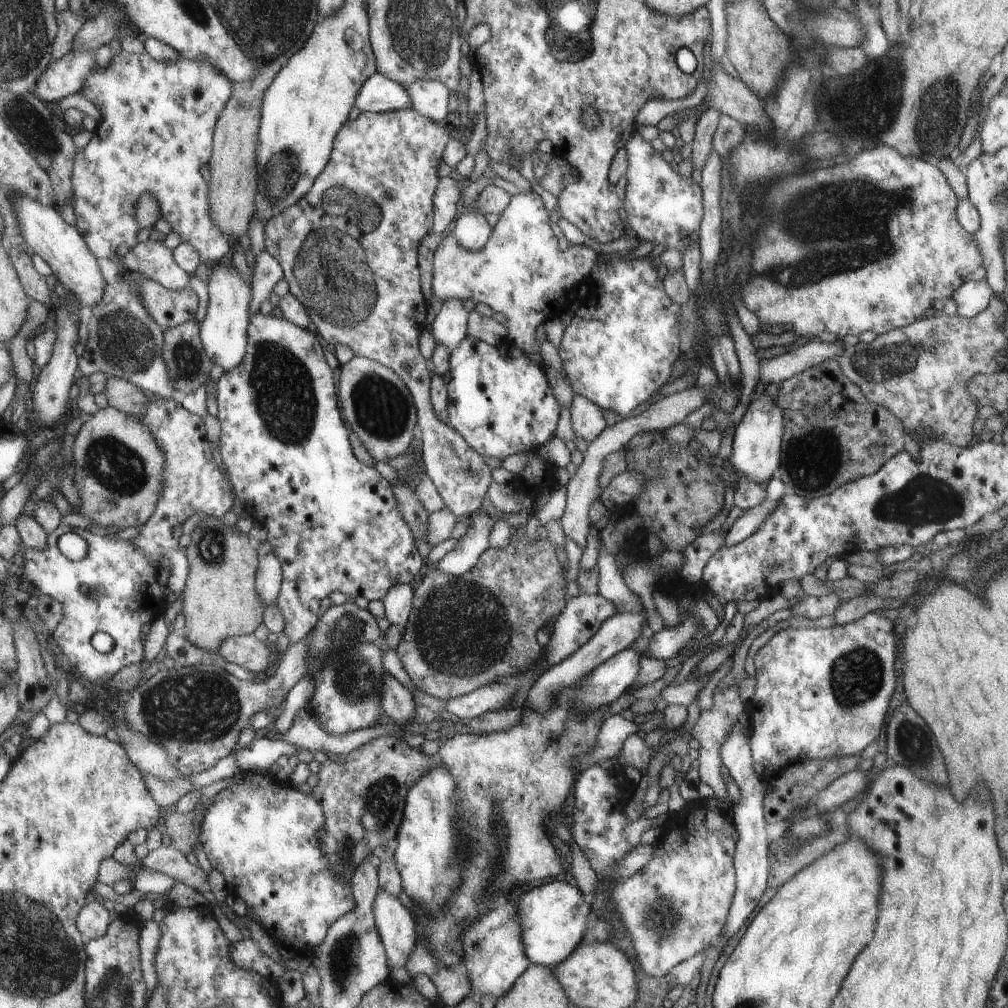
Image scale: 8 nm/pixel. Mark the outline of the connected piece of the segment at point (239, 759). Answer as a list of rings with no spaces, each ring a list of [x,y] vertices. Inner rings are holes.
[[[265,736],[259,738],[258,740],[252,740],[248,746],[245,746],[243,750],[239,750],[236,754],[231,754],[234,756],[237,766],[239,769],[245,773],[252,773],[253,771],[257,772],[266,772],[266,768],[271,766],[277,758],[281,755],[291,756],[295,755],[296,752],[301,749],[298,746],[291,745],[285,741],[280,740],[269,740]]]

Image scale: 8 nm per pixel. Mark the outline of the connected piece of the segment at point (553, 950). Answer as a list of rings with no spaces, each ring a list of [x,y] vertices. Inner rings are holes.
[[[551,880],[521,894],[515,904],[522,945],[531,964],[553,968],[574,952],[587,928],[589,914],[589,908],[581,900],[579,890],[575,886]]]

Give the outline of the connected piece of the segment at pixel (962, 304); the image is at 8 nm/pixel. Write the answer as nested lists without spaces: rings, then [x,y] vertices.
[[[985,281],[967,282],[952,294],[956,314],[968,319],[975,316],[986,307],[985,304],[987,304],[992,294],[993,290]]]

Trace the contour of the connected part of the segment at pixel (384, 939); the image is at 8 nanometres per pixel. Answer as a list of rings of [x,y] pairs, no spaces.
[[[379,888],[377,890],[372,911],[386,960],[391,966],[387,979],[406,985],[411,982],[412,976],[405,970],[404,962],[417,943],[415,918],[395,895]]]

